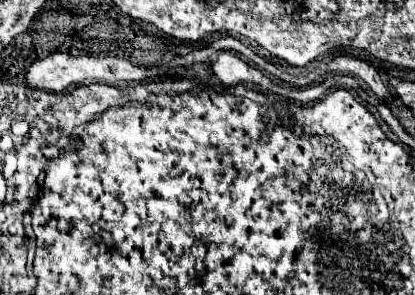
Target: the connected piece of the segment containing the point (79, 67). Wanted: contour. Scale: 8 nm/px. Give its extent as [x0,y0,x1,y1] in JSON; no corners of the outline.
[26,53,152,93]

